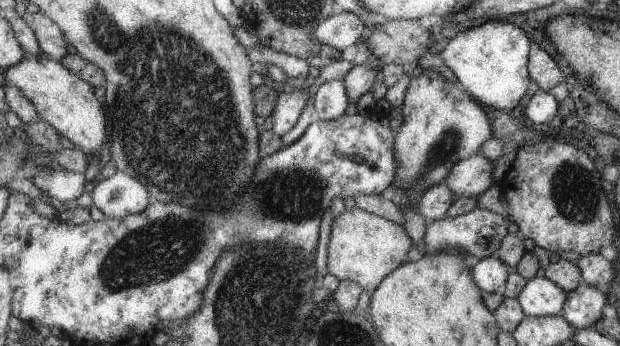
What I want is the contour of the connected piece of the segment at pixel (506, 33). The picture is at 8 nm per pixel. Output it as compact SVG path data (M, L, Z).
M502 19L482 26L464 27L451 32L441 53L445 65L455 73L460 85L482 104L510 112L519 105L531 87L530 53L533 44L522 28Z

